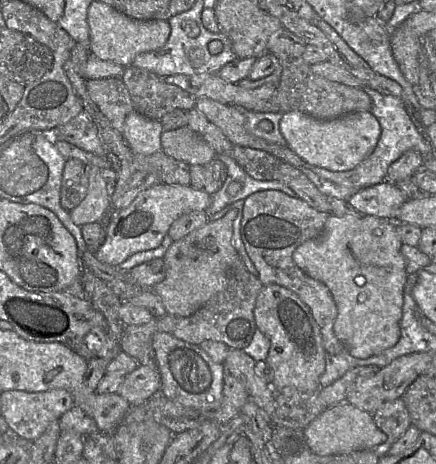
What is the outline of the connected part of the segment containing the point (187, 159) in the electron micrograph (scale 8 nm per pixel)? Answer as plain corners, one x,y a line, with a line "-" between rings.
187,125
162,131
161,150
188,165
204,165
215,158
214,149

